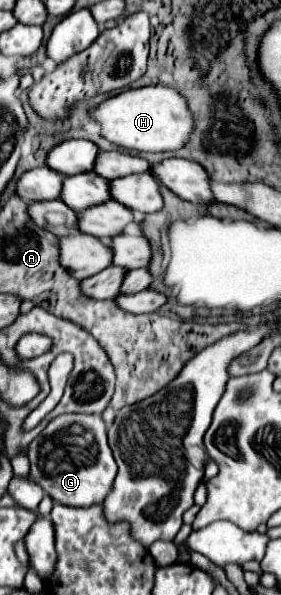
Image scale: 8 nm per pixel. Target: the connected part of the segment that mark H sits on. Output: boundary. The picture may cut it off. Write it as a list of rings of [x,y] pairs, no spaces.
[[[144,86],[136,90],[126,90],[118,96],[102,102],[92,118],[102,128],[102,136],[118,146],[138,152],[174,152],[188,144],[196,120],[188,110],[186,100],[174,88],[168,86]]]

